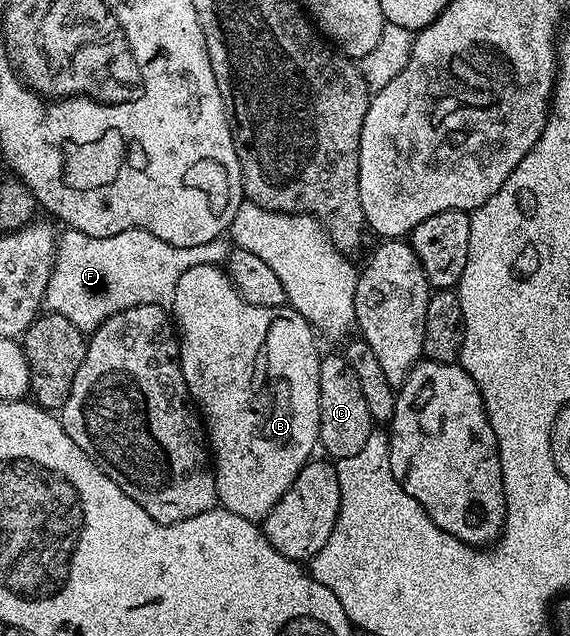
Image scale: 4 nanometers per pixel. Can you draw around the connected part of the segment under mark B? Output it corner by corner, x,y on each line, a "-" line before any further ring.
216,264
191,266
191,270
187,270
187,274
183,274
183,278
179,278
173,295
171,316
175,321
176,331
179,333
181,369
185,385
189,391
189,398
193,401
207,433
207,444
211,449
213,477
220,507
225,508
231,514
239,514
239,518
247,518
254,522
264,521
266,514
275,506
275,502
279,502
279,498
283,498
283,494
287,494
287,490
291,486
291,482
295,482
299,470
303,470
303,466
309,463
319,448
319,366
321,365
321,356
319,351
317,352
316,342
313,341
315,329
303,318
303,314
299,314
291,307
268,308
247,302
229,281
228,271

